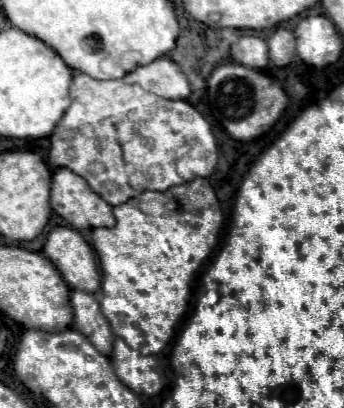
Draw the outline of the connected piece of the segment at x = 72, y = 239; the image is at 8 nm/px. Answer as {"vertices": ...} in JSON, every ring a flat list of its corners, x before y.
{"vertices":[[68,226,54,228,48,234,42,252,60,270,72,290,90,294,98,290,100,272,96,266,96,256,90,244,86,244,86,240,78,234,78,230]]}

